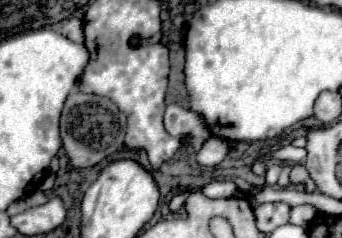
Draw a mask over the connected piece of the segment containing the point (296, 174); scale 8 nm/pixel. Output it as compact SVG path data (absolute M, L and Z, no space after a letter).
M297 164L297 166L291 170L291 184L303 184L303 186L305 186L305 192L313 192L313 190L317 188L315 182L311 180L307 168L301 166L301 164Z

